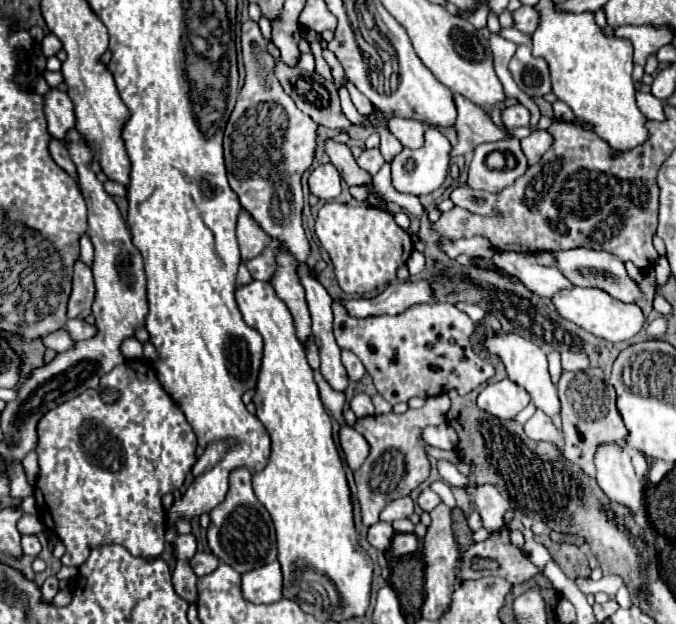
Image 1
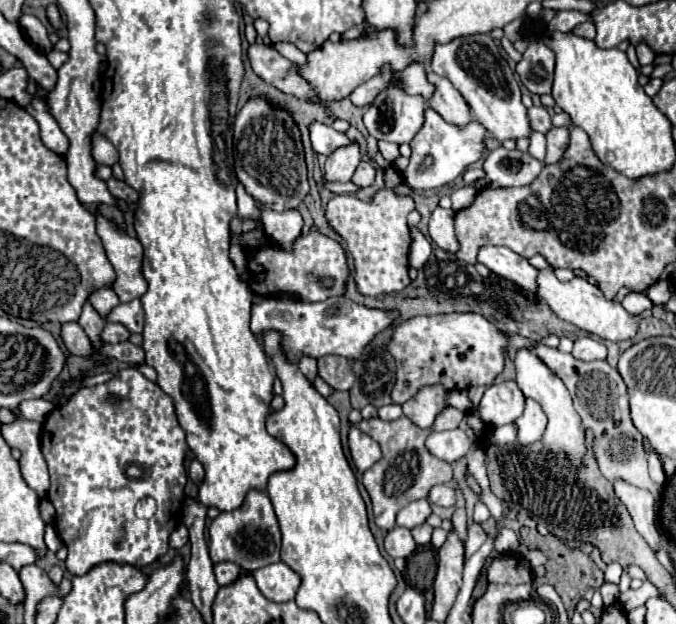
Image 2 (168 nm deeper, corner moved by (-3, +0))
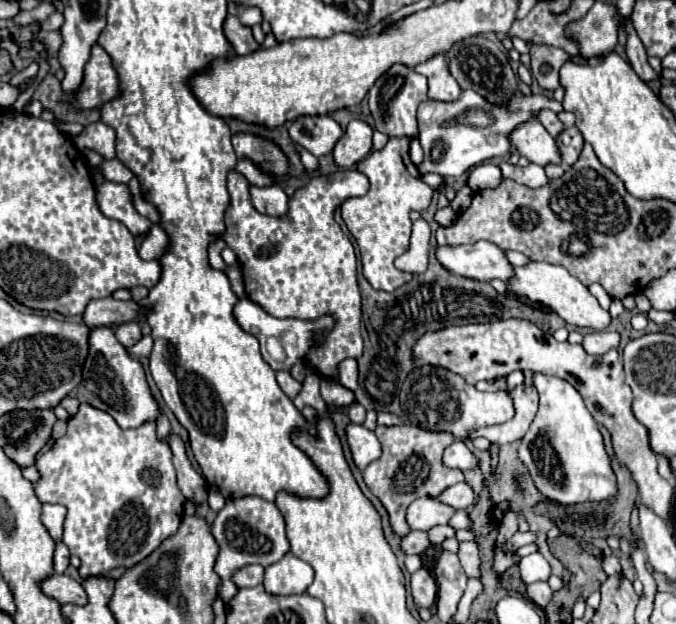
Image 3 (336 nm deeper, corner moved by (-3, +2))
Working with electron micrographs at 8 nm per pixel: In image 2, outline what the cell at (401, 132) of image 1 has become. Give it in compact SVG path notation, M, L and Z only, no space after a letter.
M392 77L390 85L378 93L378 97L370 103L368 111L364 113L364 125L374 139L378 141L384 139L384 141L392 141L400 145L400 143L410 143L412 137L420 131L424 123L426 101L422 95L408 95L404 89L396 85L398 85L398 77Z

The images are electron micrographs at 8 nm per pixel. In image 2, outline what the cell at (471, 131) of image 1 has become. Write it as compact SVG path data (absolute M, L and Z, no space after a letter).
M428 71L428 81L436 87L428 105L432 109L436 109L444 119L448 119L448 123L456 123L456 125L464 125L468 121L472 121L472 113L468 111L468 103L464 103L464 97L452 87L452 83L440 75L436 75L434 71Z

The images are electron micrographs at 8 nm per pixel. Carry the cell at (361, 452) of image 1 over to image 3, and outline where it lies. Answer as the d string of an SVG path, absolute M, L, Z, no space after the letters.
M350 423L346 427L346 435L348 435L348 445L354 457L354 463L360 471L364 471L372 461L376 461L382 453L380 449L380 441L376 439L374 431L366 429L364 425L356 425Z

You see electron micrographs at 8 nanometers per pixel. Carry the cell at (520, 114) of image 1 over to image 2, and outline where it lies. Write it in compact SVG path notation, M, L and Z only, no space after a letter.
M530 107L530 109L528 109L528 117L532 119L534 131L540 131L540 133L546 135L546 133L552 129L550 113L546 111L546 107Z

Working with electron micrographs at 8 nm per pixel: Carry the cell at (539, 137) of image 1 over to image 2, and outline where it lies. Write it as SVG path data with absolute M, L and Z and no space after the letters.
M554 127L546 135L548 141L548 153L546 153L546 163L558 163L562 155L568 149L570 143L570 129L568 127Z

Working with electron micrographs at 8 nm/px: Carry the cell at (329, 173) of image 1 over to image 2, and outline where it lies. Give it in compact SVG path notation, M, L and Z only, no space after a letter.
M352 141L346 147L336 149L332 155L328 155L326 159L326 179L328 181L350 181L358 163L362 161L362 151L358 141Z

